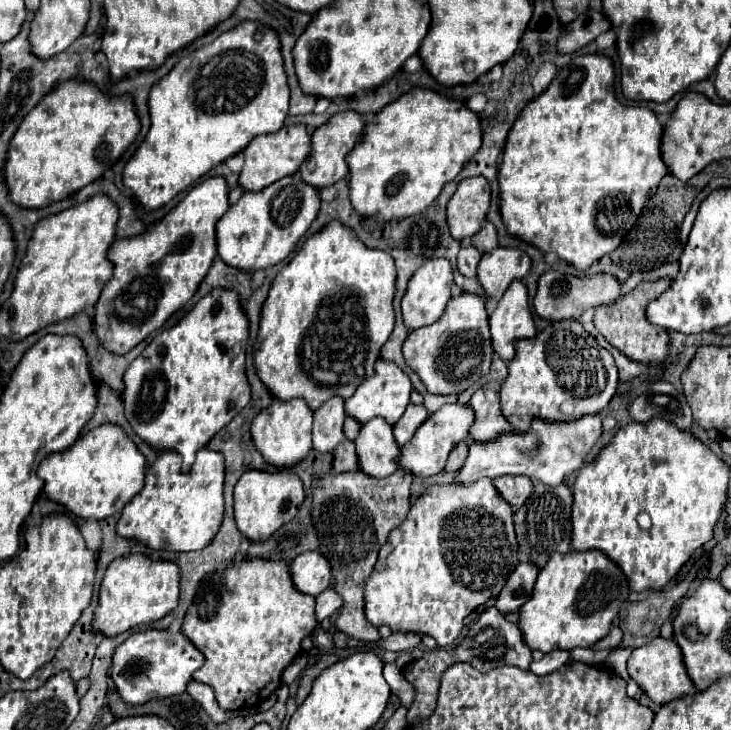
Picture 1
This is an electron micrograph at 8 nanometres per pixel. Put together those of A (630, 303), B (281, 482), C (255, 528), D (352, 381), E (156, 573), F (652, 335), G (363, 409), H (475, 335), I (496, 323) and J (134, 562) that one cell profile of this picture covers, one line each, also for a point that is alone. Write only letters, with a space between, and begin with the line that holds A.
A F
B C
D
E J
G
H
I

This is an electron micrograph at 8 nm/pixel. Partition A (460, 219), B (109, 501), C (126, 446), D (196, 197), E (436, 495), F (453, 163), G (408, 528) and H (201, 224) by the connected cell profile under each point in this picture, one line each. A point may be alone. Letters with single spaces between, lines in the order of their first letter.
A
B C
D H
E G
F

